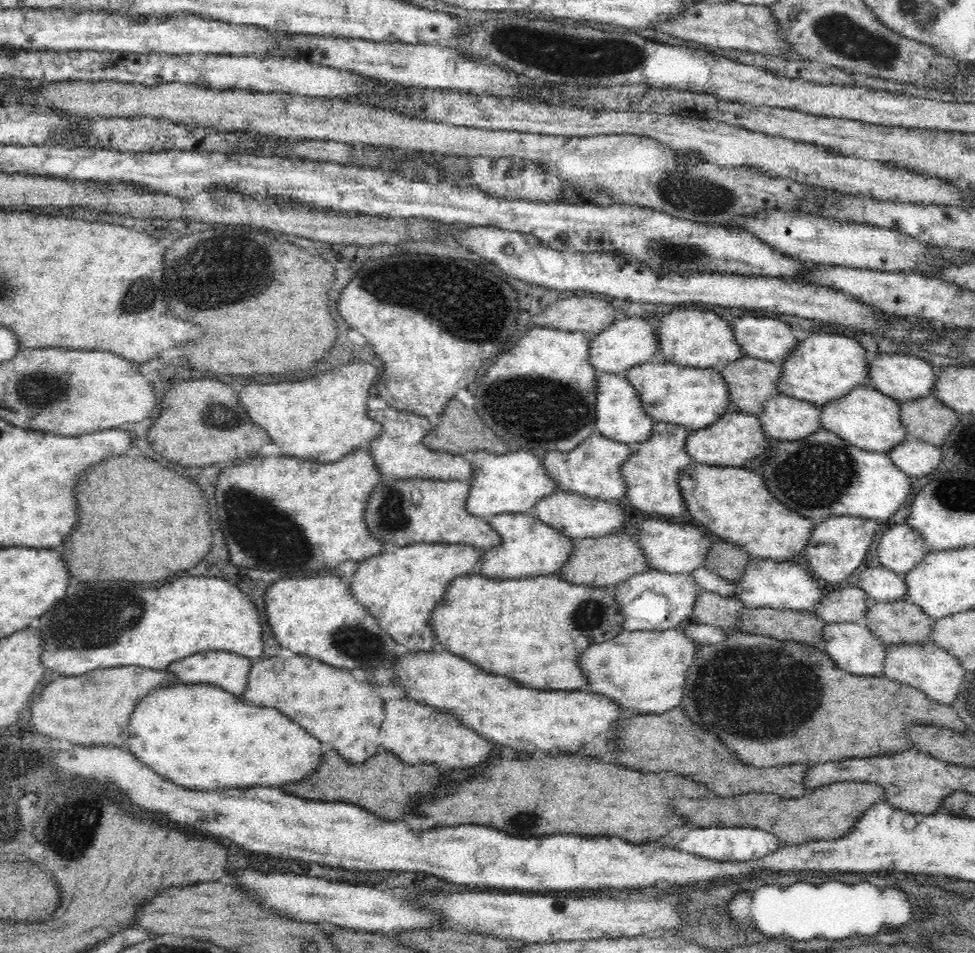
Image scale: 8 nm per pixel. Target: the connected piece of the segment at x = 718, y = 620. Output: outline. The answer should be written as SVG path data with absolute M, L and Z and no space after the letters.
M700 590L692 606L691 621L698 624L713 624L727 631L733 631L736 629L737 615L743 607L743 602L736 596Z

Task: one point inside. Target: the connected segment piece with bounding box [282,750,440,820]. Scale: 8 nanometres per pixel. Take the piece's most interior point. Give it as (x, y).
(384, 785)

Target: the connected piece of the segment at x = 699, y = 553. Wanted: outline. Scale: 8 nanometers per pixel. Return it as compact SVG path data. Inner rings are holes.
M644 519L633 538L640 545L646 560L646 570L658 570L667 573L690 573L705 564L705 555L712 542L708 535L695 523L668 523L654 519Z

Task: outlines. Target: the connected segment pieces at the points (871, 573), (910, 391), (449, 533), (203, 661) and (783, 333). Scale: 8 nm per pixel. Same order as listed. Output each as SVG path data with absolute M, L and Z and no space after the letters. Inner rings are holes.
M867 567L860 574L858 588L862 589L869 602L896 602L905 600L903 576L882 567Z
M887 353L866 367L865 382L902 403L930 395L936 378L933 366L924 358Z
M382 478L380 484L368 494L370 502L366 508L366 526L370 534L382 542L384 550L394 550L398 546L408 546L412 543L448 543L453 545L472 545L479 550L490 550L500 543L500 535L490 525L477 519L465 509L469 494L469 481L450 479L421 479L421 478Z
M200 652L178 658L166 668L188 684L216 685L232 694L244 694L251 660L228 652Z
M763 316L730 319L740 352L749 357L782 363L799 342L788 323Z

